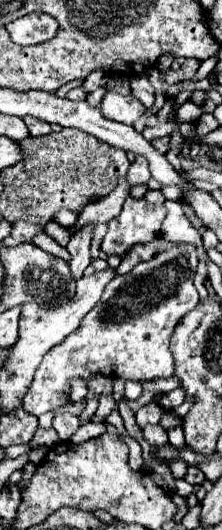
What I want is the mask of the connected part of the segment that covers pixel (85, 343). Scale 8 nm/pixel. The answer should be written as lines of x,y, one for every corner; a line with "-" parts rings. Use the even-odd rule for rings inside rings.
179,244
153,256
149,262
139,262
129,274
115,276
107,284
107,290
103,290
95,308
87,312
79,330
45,354
25,396
23,410
39,416
65,406
69,400
67,394
71,390
71,380
89,380
89,376
97,372
137,382
173,376
169,340
179,320
199,302
199,292
193,286
197,262
197,248
193,244

